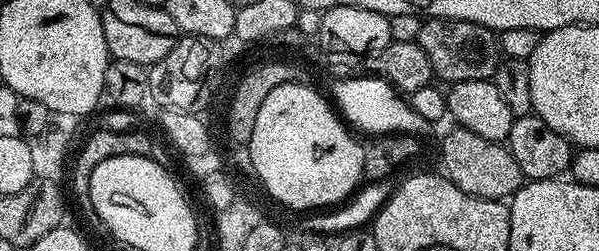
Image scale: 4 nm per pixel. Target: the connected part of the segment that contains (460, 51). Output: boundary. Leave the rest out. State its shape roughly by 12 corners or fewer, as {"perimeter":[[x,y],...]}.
{"perimeter":[[427,18],[420,49],[440,80],[493,80],[500,39],[484,25]]}

